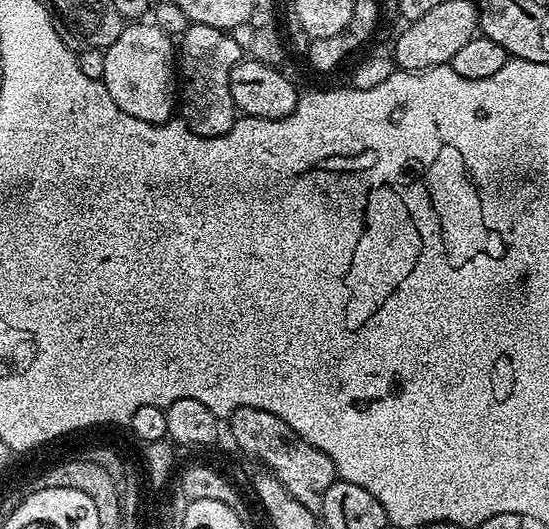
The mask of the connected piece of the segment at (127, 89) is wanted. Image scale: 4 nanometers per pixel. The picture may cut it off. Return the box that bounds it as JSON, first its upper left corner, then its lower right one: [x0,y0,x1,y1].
[101,21,177,123]

